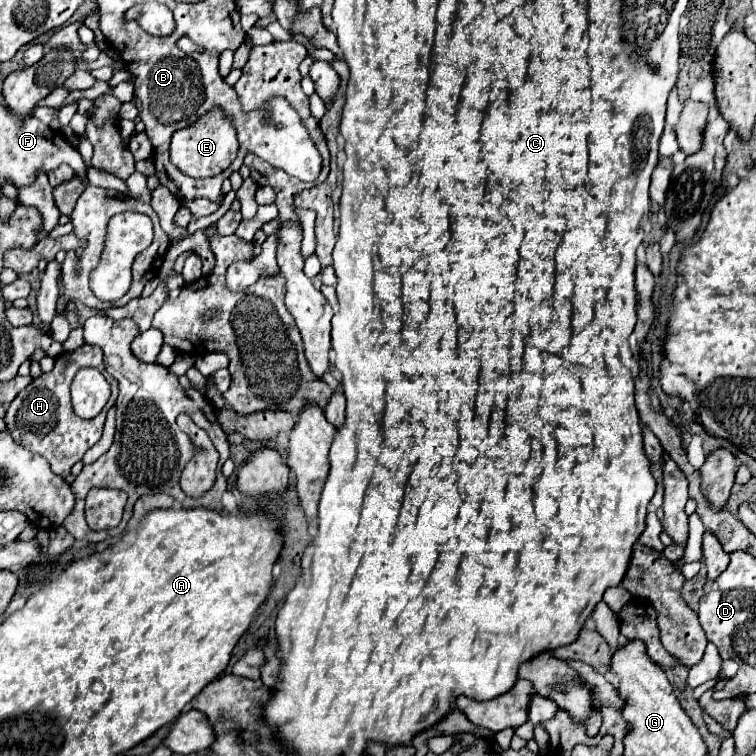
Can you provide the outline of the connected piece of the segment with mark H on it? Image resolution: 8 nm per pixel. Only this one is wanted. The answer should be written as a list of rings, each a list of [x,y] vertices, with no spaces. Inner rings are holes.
[[[81,345],[75,351],[65,351],[55,359],[55,367],[49,373],[41,373],[39,377],[33,377],[33,381],[13,399],[13,403],[7,407],[5,413],[5,423],[7,423],[7,431],[11,433],[11,437],[23,445],[29,451],[35,451],[39,455],[43,455],[49,465],[51,471],[59,477],[69,477],[71,475],[71,467],[83,459],[85,451],[93,447],[93,443],[97,443],[97,439],[101,437],[103,431],[103,423],[105,423],[105,415],[107,411],[115,405],[117,401],[117,393],[119,393],[119,385],[117,379],[111,377],[105,367],[103,367],[103,353],[101,347],[97,345]],[[83,367],[93,367],[97,371],[103,373],[103,377],[107,379],[107,383],[111,385],[111,397],[107,401],[107,405],[103,407],[103,411],[93,417],[93,419],[81,419],[75,415],[73,405],[71,405],[71,395],[69,395],[69,387],[73,383],[73,377],[79,369]]]

